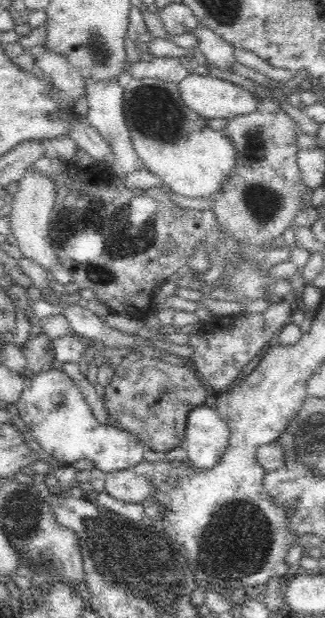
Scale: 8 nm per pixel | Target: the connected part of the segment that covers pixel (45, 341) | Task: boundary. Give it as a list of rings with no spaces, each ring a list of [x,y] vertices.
[[[43,333],[34,337],[28,336],[27,341],[20,348],[23,350],[27,367],[19,376],[23,380],[29,380],[38,374],[51,370],[55,359],[55,350],[51,344],[51,338]]]

